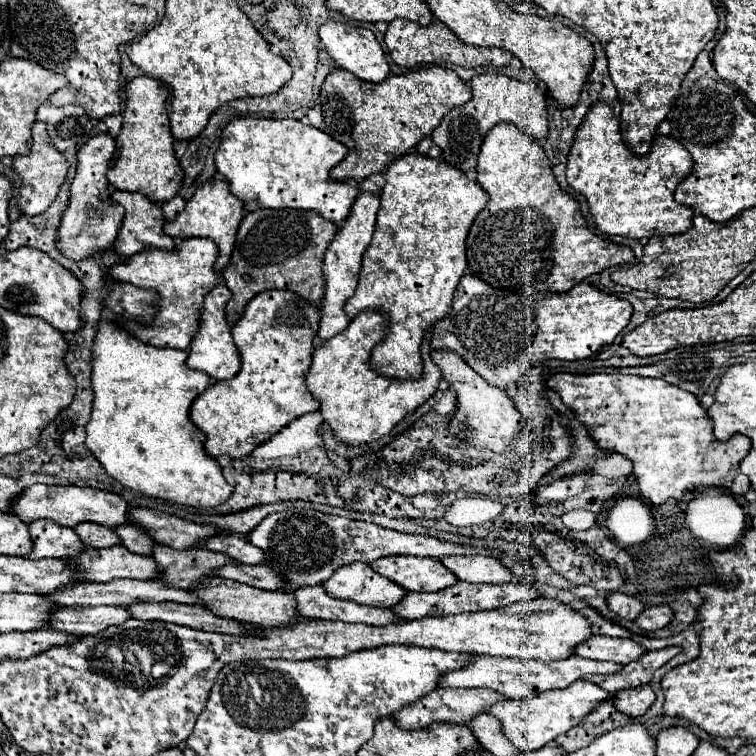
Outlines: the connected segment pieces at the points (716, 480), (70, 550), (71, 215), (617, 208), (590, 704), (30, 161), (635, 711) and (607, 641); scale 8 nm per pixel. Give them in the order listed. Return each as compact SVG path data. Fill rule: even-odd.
M553 374L547 386L561 396L561 402L589 430L593 442L607 452L623 454L633 464L639 492L653 504L681 498L699 488L723 488L745 494L749 478L741 474L739 462L749 454L747 436L735 434L729 442L713 438L713 424L699 400L659 378L621 374Z
M35 520L29 524L29 530L33 538L33 552L29 554L31 560L75 558L81 554L81 550L85 550L85 544L73 528L65 528L47 520Z
M97 134L87 144L83 144L77 152L77 174L71 182L71 194L69 194L69 208L63 214L61 226L59 226L59 250L71 258L81 260L91 254L99 254L113 246L113 240L117 238L123 222L123 208L111 200L109 194L109 182L105 178L107 168L111 164L111 158L115 154L115 138L111 134Z
M599 100L589 108L587 116L583 118L581 126L575 132L575 142L567 156L567 182L573 190L577 190L587 198L591 216L603 234L619 234L619 236L643 240L643 238L663 236L663 234L683 234L693 226L691 224L693 210L689 206L677 204L673 198L677 184L689 176L691 166L693 166L691 154L671 136L657 134L653 138L651 150L645 156L633 154L623 142L619 130L619 118L615 116L613 108L607 102Z
M577 680L565 690L549 690L539 694L533 700L499 702L491 706L487 714L493 714L495 718L499 718L499 722L503 724L503 732L507 734L507 738L511 738L511 742L521 752L531 752L531 750L543 748L547 742L555 740L559 734L575 728L587 714L591 714L591 710L595 710L595 706L599 706L599 702L605 702L609 698L611 694L607 694L607 690L599 688L597 684L587 680Z
M35 122L33 124L33 146L31 146L31 152L27 156L15 156L13 158L13 168L15 172L21 176L23 184L21 184L21 190L19 190L19 210L23 214L29 214L29 216L37 216L41 212L45 212L49 208L49 204L55 200L61 184L65 182L67 178L67 158L55 150L49 134L47 134L47 126L43 126L43 122Z
M637 686L637 688L621 690L613 698L615 708L631 718L643 716L651 708L653 702L655 702L655 692L651 686Z
M595 636L595 638L579 644L575 650L575 654L581 658L611 660L617 664L629 664L635 658L641 658L645 652L647 652L647 648L635 640L609 638L609 636Z

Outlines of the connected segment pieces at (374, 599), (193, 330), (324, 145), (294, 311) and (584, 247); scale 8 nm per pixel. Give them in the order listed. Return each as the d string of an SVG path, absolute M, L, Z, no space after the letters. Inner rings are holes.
M347 564L341 566L325 584L323 588L341 600L353 600L357 604L379 606L379 608L393 608L397 606L403 596L407 594L399 584L375 574L369 564Z
M191 238L191 240L181 240L177 248L173 248L171 252L149 248L141 254L131 256L127 262L119 262L117 266L113 266L111 276L115 280L129 282L145 290L153 288L161 296L157 304L159 306L157 318L153 320L151 326L139 326L139 324L135 326L133 322L129 322L125 328L131 330L137 338L141 338L147 344L187 350L199 328L203 298L205 294L209 294L211 288L217 286L221 278L221 274L215 270L217 254L219 254L219 248L209 238Z
M235 118L223 128L221 146L215 154L217 170L229 180L231 192L243 200L245 210L253 212L261 208L297 208L297 210L317 210L323 218L333 220L337 226L347 218L351 206L359 194L355 180L333 180L329 170L337 166L347 156L347 148L317 130L315 126L303 124L301 120L291 118Z
M267 290L257 294L245 308L243 318L233 328L233 338L241 354L241 370L229 380L221 380L209 386L193 404L191 420L207 436L205 450L209 456L217 458L227 454L231 458L249 456L259 444L267 442L291 420L319 410L319 402L313 400L305 386L305 376L311 366L313 340L319 330L319 306L295 296L291 290Z
M501 122L487 132L477 158L477 182L489 194L489 204L477 214L471 226L471 230L477 232L471 232L467 238L467 262L469 272L487 284L495 288L529 286L543 292L563 292L605 268L633 264L635 254L629 246L619 246L587 228L577 200L559 188L545 150L531 136L519 130L519 126Z

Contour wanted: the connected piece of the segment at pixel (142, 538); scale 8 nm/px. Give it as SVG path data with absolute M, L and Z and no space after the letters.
M119 526L115 528L117 536L121 538L121 544L135 552L135 554L143 554L143 556L151 556L153 554L153 546L157 544L145 530L139 530L139 526Z

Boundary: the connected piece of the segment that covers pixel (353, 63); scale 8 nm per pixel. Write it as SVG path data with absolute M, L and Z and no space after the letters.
M325 22L319 28L319 38L321 38L325 50L331 54L331 58L337 62L337 66L353 72L357 78L367 80L367 82L383 82L387 78L389 64L385 60L381 44L377 42L377 38L371 30L351 26L347 22Z

